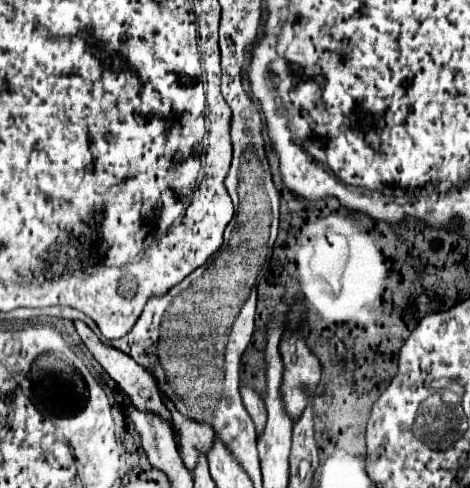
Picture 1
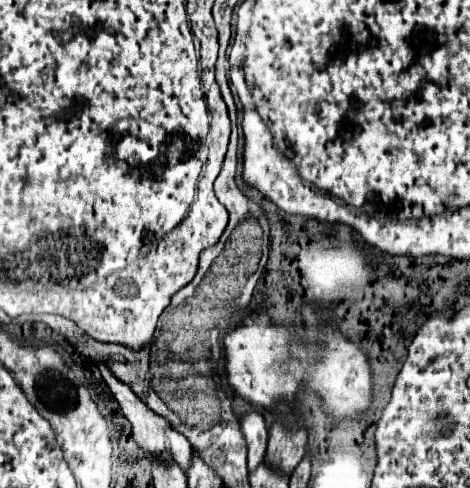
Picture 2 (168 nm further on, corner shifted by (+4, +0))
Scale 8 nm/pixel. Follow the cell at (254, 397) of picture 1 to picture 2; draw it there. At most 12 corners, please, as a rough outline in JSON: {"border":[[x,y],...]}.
{"border":[[260,412],[242,418],[248,446],[248,472],[260,466],[266,454],[268,432]]}

